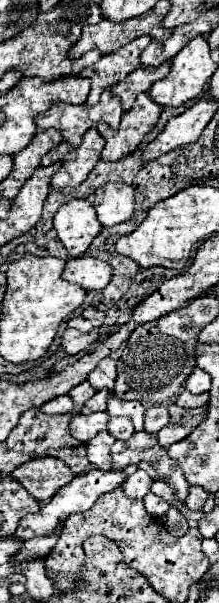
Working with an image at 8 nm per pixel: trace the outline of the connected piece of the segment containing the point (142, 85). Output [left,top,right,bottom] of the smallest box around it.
[111,62,171,112]

